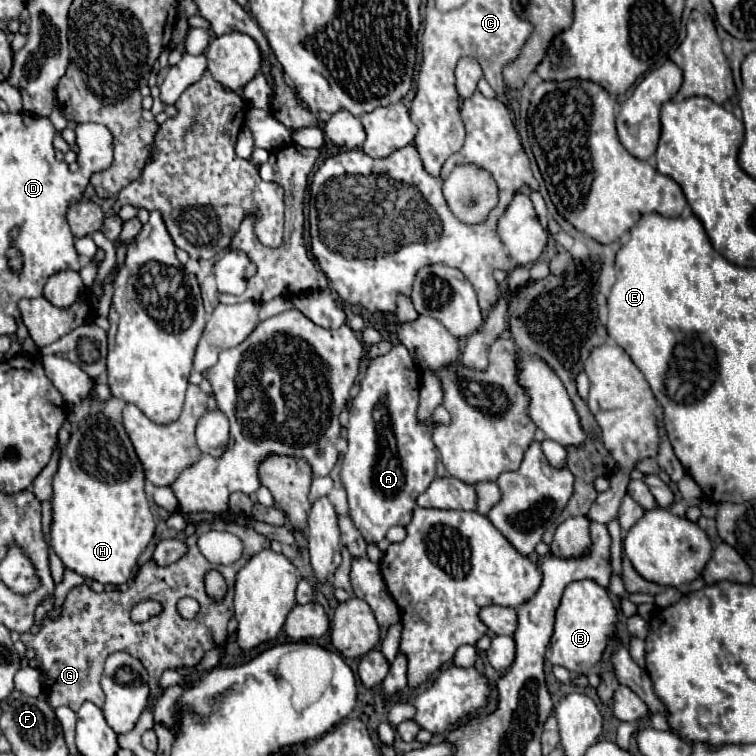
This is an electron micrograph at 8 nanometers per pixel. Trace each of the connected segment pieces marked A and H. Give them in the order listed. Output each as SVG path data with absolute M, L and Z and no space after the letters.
M403 344L389 354L371 360L361 392L353 400L347 424L349 448L341 464L341 482L349 498L349 514L365 542L377 544L391 526L407 526L415 500L435 480L437 452L431 440L437 424L449 424L451 416L441 406L431 414L431 424L417 418L419 408L417 366Z
M95 414L71 434L69 444L61 454L59 470L53 478L53 520L49 530L49 544L65 568L101 584L125 584L129 580L131 568L137 564L139 554L155 534L155 522L143 486L143 466L123 424L109 422L103 414Z

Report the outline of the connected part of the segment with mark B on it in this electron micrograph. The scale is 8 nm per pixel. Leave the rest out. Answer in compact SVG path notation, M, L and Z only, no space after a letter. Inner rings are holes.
M575 580L571 582L561 598L555 614L555 632L547 650L547 660L551 664L565 666L571 672L587 672L593 668L607 648L609 636L617 630L617 610L603 586L595 580Z

